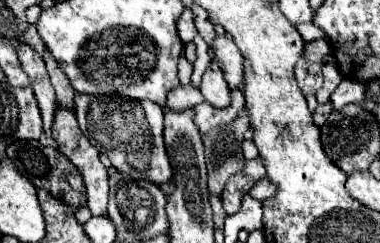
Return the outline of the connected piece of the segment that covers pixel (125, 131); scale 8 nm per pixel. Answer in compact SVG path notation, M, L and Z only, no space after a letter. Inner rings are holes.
M76 94L74 108L84 136L90 144L100 146L106 152L112 166L130 178L150 180L154 184L166 184L172 178L172 168L164 150L162 138L162 108L150 100L134 100L126 96L106 94Z

